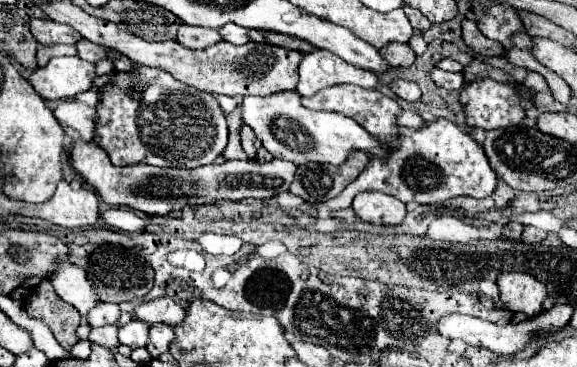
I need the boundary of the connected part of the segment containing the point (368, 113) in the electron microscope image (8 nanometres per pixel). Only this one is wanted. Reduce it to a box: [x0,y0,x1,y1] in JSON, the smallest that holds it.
[301,84,497,212]

